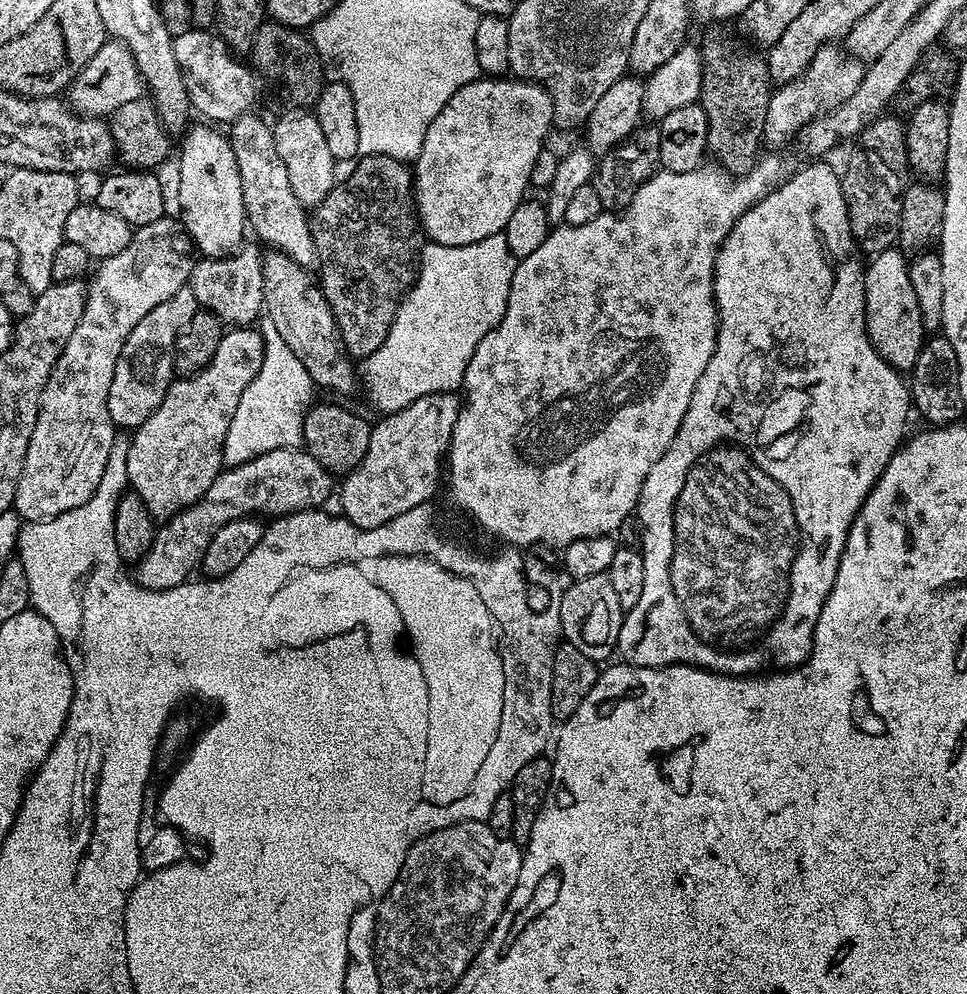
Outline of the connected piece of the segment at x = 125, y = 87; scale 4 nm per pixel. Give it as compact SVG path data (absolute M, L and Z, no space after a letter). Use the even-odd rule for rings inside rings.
M107 39L102 50L86 62L84 69L73 78L66 92L66 100L72 111L79 112L81 116L94 116L97 118L111 117L126 102L134 102L145 95L146 85L138 66L134 62L134 54L126 45L118 40Z

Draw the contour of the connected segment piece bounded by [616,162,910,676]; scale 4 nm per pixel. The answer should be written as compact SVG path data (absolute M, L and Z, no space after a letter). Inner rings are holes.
M808 162L801 172L796 172L792 177L789 175L779 186L772 189L764 199L746 210L744 216L734 222L730 234L722 242L722 246L716 255L716 265L714 266L714 298L716 299L716 345L714 354L710 362L706 362L706 370L702 370L702 378L698 378L698 386L694 386L694 394L690 394L690 406L686 406L686 414L682 418L682 426L678 426L678 434L674 434L674 442L650 466L650 474L642 482L640 490L640 501L636 503L635 515L640 516L640 528L644 531L644 544L642 551L644 554L644 569L646 578L642 582L642 598L638 598L638 606L627 609L624 613L624 621L618 634L616 652L619 659L626 664L633 664L636 668L665 668L671 664L693 664L695 668L706 668L709 672L721 672L724 676L751 676L763 673L765 670L791 670L799 668L807 660L812 652L812 635L816 629L816 623L820 617L822 606L834 586L834 578L838 574L840 559L846 546L846 538L862 502L870 494L870 490L878 482L882 470L890 462L900 445L906 439L904 433L904 423L908 420L908 408L910 412L910 388L906 383L905 377L896 369L891 368L886 361L874 350L874 346L868 337L868 327L866 326L866 314L864 313L864 270L865 261L862 259L859 244L856 243L854 234L850 230L850 218L846 210L846 198L842 194L840 185L841 177L835 172L828 162Z

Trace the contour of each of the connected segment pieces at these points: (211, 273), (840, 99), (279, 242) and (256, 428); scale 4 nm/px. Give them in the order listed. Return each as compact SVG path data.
M248 242L230 256L200 258L190 270L187 287L194 294L197 305L205 312L213 312L228 326L252 326L264 312L262 266L264 257L255 243Z
M835 43L824 45L806 66L804 73L783 86L777 87L768 97L766 122L764 123L764 139L770 145L784 144L795 137L811 120L816 119L825 110L837 108L858 90L866 71L865 61L848 55L843 47Z
M256 114L240 116L230 125L230 139L238 162L238 174L242 178L247 227L251 231L253 228L255 239L265 240L269 249L284 253L305 270L311 269L317 258L310 216L298 198L294 198L294 190L290 190L290 178L286 175L286 166L282 166L282 158L278 158L278 146L274 146L271 127L267 123L264 125Z
M265 323L263 327L262 370L258 370L250 386L242 390L238 410L234 410L234 418L230 418L230 430L224 443L224 463L228 466L245 464L270 450L301 447L304 419L314 403L314 385L310 374L306 374L306 366L290 354L290 346L282 342L282 334L278 334L272 324Z

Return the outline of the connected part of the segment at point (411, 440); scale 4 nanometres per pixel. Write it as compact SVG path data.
M455 391L432 392L428 396L418 398L410 402L397 412L389 412L379 417L380 421L372 424L370 434L370 446L366 446L366 454L362 462L354 471L343 477L344 485L339 485L340 508L345 520L349 520L354 526L360 528L380 527L398 518L414 507L427 505L430 498L436 492L436 487L442 484L442 469L446 464L448 447L452 441L454 422L460 413L462 400Z

